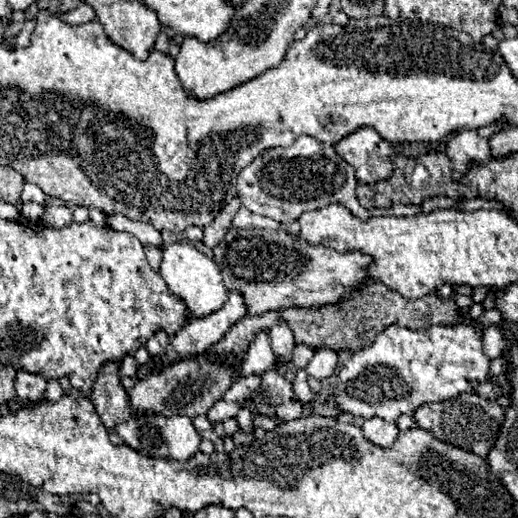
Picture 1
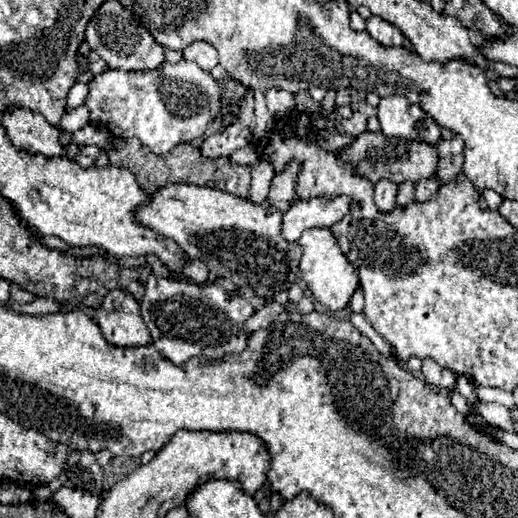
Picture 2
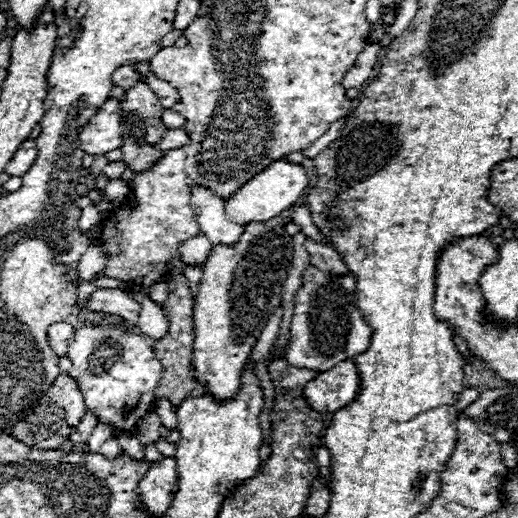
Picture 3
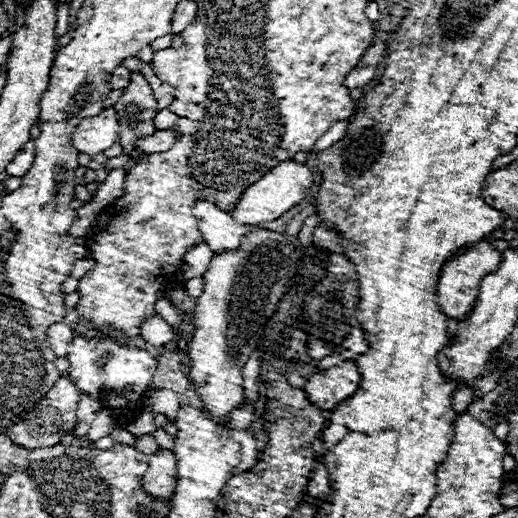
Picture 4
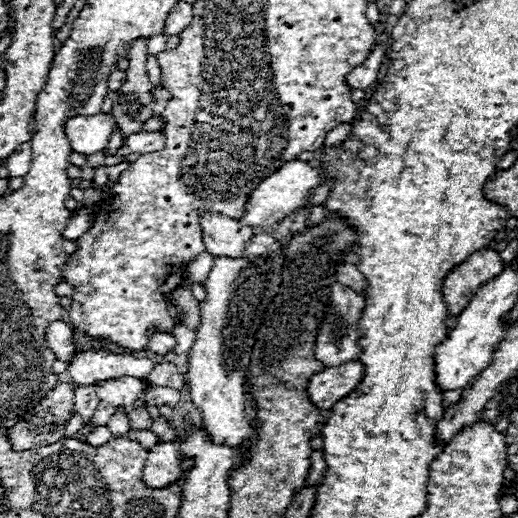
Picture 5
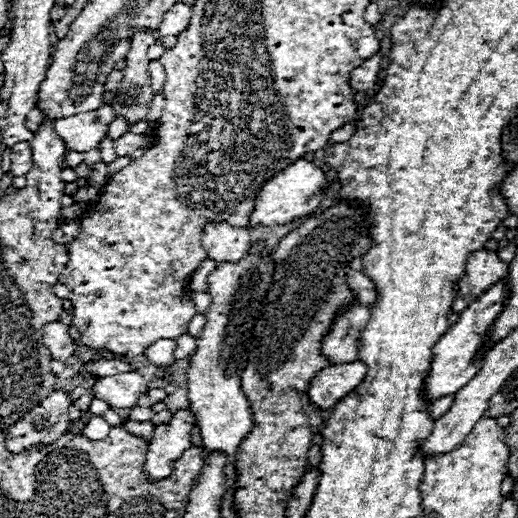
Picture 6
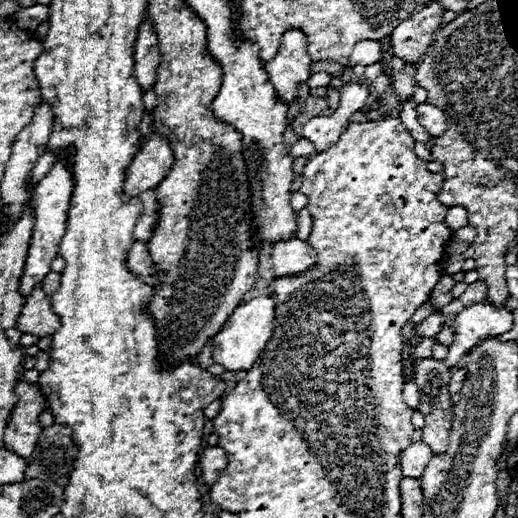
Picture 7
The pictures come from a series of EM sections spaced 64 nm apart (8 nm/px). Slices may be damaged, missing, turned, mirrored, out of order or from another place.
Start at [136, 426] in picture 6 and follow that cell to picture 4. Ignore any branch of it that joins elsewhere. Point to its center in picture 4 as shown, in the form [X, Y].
[146, 445]

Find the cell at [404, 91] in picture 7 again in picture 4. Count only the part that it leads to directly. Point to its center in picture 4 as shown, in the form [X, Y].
[88, 408]

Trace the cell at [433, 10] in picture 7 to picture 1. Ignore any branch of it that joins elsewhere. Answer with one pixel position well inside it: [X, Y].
[470, 420]

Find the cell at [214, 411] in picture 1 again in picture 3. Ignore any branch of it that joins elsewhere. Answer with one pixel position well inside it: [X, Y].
[115, 171]

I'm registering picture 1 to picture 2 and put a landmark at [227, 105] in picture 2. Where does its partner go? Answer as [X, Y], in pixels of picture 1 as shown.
[341, 393]

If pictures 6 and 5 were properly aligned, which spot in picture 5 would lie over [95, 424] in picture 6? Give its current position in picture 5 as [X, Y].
[95, 424]

